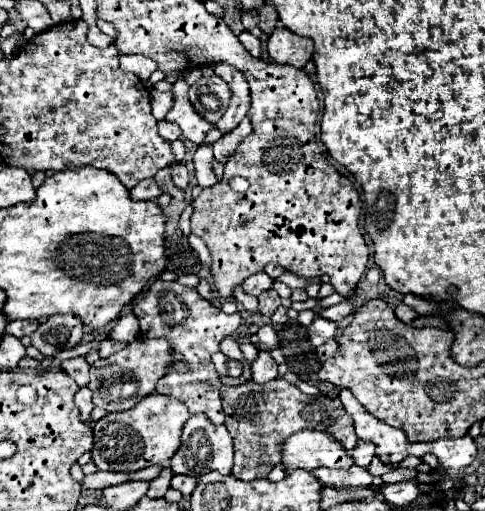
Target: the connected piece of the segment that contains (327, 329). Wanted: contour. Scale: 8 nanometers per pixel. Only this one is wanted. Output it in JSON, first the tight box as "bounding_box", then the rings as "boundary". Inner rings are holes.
{"bounding_box":[309,316,337,346],"boundary":[[[315,316],[313,324],[309,326],[309,340],[313,342],[313,346],[321,346],[327,340],[335,338],[337,334],[337,324],[331,320],[325,320],[321,316]]]}

